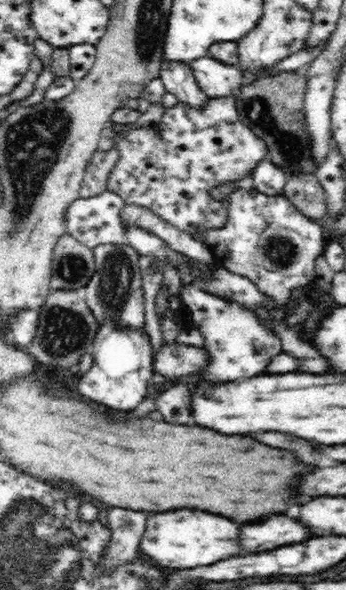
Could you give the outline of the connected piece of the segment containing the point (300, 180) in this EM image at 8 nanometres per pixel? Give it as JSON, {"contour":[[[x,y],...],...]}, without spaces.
{"contour":[[[298,172],[296,176],[288,176],[283,194],[288,200],[301,211],[303,216],[309,216],[310,219],[322,220],[327,215],[327,196],[325,190],[322,190],[321,183],[317,178],[316,172]]]}

